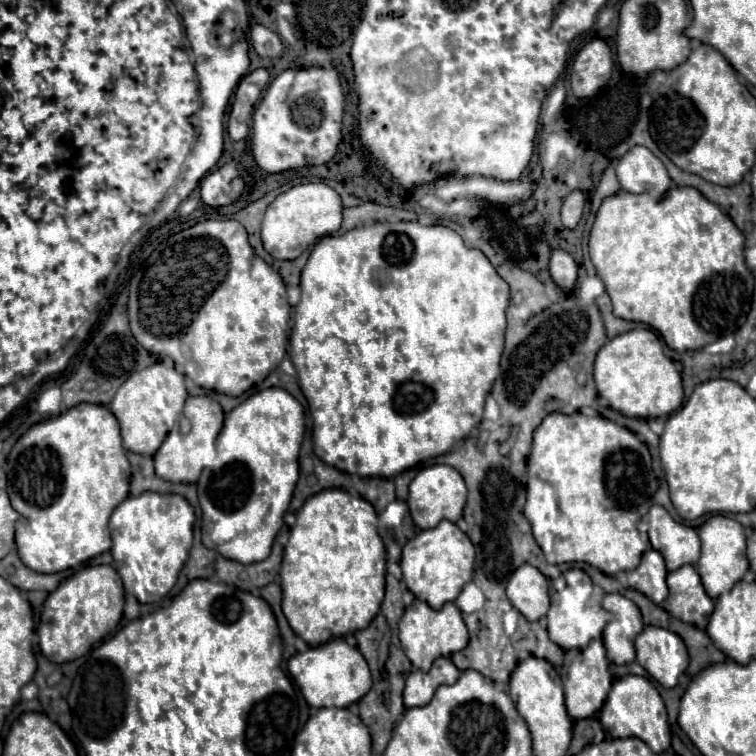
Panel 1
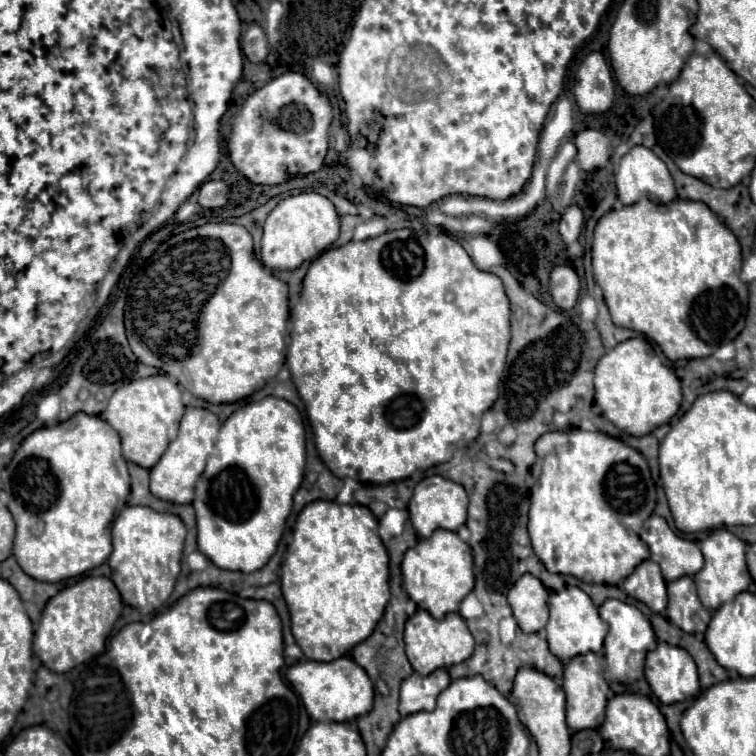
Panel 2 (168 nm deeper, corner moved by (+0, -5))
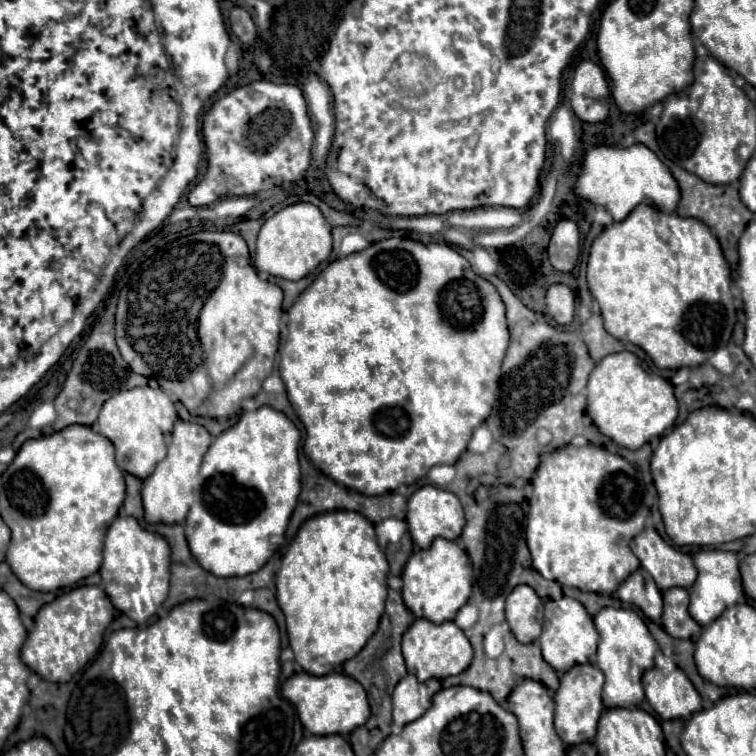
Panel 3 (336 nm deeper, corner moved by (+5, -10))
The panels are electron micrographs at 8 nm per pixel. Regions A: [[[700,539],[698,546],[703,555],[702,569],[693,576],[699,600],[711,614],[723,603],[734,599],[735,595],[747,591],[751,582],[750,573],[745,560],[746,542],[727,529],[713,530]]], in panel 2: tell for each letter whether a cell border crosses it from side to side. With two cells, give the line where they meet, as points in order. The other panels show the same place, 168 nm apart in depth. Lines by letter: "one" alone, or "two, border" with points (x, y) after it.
A: one

